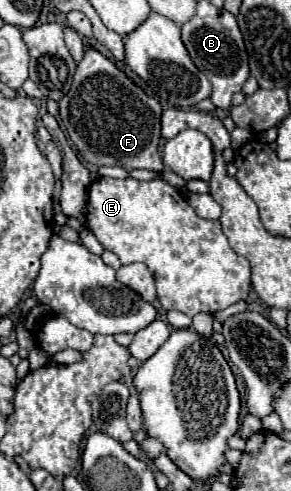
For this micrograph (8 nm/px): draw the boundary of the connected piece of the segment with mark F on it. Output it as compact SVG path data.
M85 47L83 59L73 75L73 89L59 101L59 117L87 163L117 165L127 171L163 171L159 153L161 105L135 85L123 69L95 47Z

